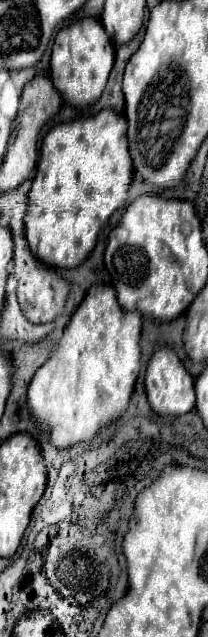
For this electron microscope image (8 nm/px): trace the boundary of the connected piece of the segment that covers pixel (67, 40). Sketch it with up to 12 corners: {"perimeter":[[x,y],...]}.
{"perimeter":[[98,18],[54,38],[50,76],[72,106],[96,102],[114,44]]}

